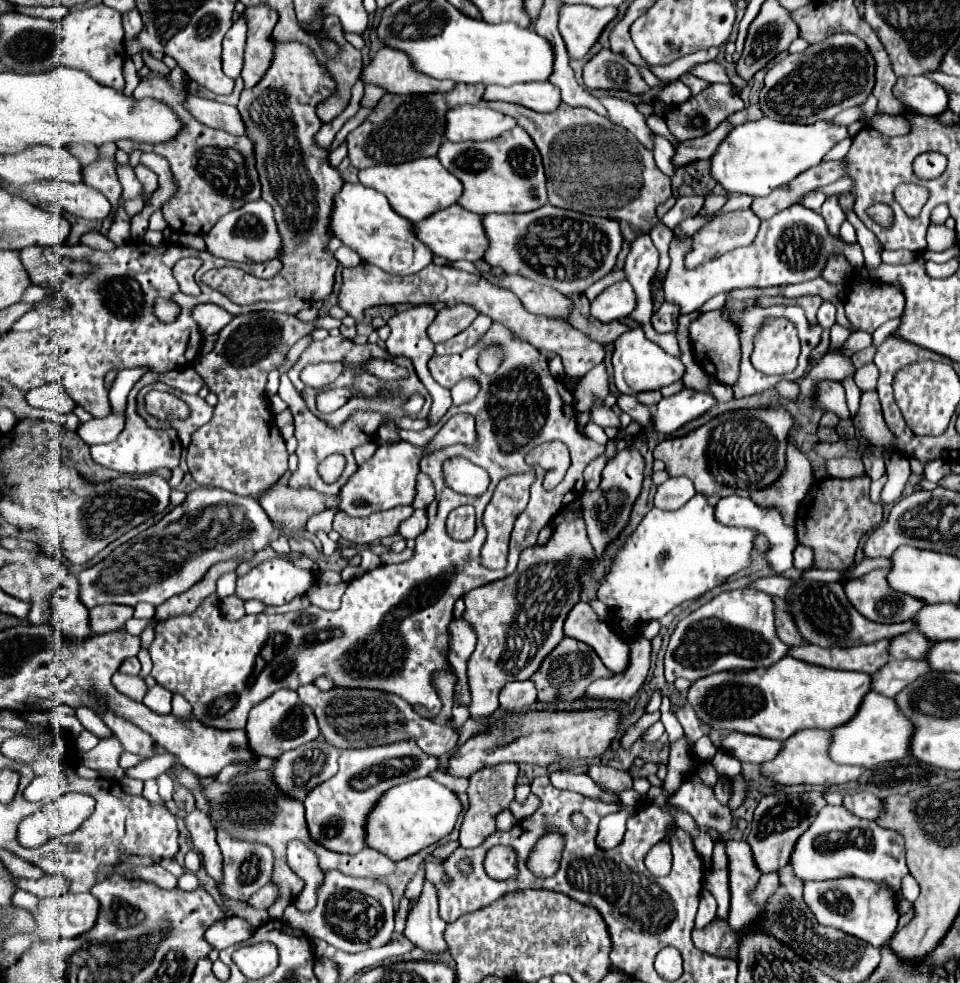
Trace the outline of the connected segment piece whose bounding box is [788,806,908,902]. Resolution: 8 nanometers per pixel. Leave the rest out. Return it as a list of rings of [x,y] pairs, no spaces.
[[[824,806],[812,826],[796,840],[790,862],[792,872],[800,880],[832,880],[858,876],[874,882],[886,882],[894,888],[896,900],[902,900],[900,880],[908,874],[904,838],[888,828],[852,816],[842,806]]]

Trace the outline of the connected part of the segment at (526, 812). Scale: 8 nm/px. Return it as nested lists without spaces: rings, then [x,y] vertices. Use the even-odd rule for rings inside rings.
[[[530,794],[530,798],[528,798],[524,804],[518,804],[518,802],[514,800],[514,802],[510,804],[510,810],[512,810],[512,814],[514,814],[516,820],[524,820],[524,818],[528,818],[538,806],[540,806],[538,798],[536,798],[534,794]]]

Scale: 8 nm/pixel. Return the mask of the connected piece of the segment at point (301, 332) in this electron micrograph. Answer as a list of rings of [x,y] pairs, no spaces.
[[[252,312],[252,314],[236,316],[224,330],[220,330],[214,350],[194,360],[196,372],[206,380],[210,392],[216,392],[220,398],[214,408],[212,420],[192,434],[192,442],[186,454],[190,474],[200,486],[216,486],[240,496],[258,496],[260,490],[272,486],[282,478],[282,474],[288,470],[288,452],[284,438],[278,432],[278,426],[274,424],[274,416],[266,408],[266,400],[264,400],[266,376],[272,368],[282,364],[286,352],[302,336],[310,334],[314,328],[332,330],[332,328],[340,328],[341,325],[340,320],[330,316],[314,318],[312,322],[302,322],[292,314]]]

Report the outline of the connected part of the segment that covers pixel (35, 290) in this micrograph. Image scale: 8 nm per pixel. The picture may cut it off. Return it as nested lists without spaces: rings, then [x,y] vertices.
[[[30,286],[26,292],[24,292],[24,296],[22,296],[22,302],[26,302],[26,304],[36,304],[36,302],[40,302],[42,298],[46,298],[46,296],[42,296],[42,294],[46,294],[48,290],[42,290],[40,286]]]

